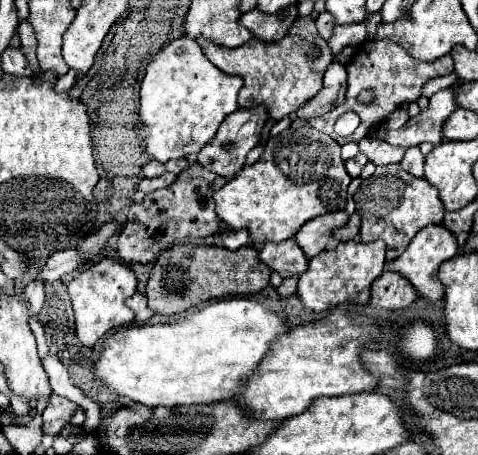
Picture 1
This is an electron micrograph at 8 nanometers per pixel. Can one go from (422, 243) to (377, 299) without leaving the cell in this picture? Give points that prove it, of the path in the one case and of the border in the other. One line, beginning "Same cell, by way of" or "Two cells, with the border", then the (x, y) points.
Two cells, with the border (389, 270), (391, 272), (398, 272), (401, 276), (407, 278), (419, 296)

